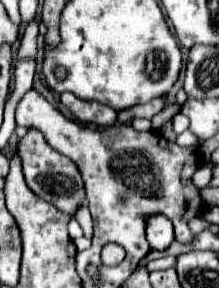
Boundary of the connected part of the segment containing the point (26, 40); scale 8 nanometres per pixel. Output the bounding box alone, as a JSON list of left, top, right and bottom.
[19,18,39,58]

